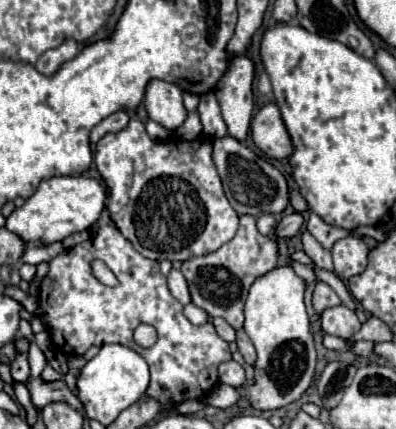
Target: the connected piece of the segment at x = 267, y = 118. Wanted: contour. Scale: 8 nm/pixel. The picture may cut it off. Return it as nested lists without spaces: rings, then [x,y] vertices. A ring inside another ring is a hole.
[[[267,104],[255,114],[251,122],[251,136],[261,152],[265,152],[269,158],[283,160],[293,152],[291,136],[283,124],[277,104]]]

